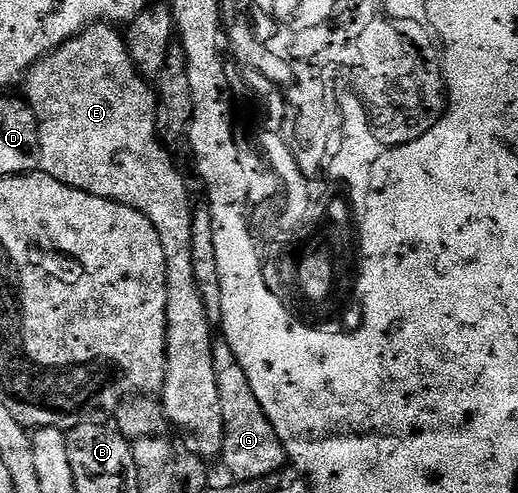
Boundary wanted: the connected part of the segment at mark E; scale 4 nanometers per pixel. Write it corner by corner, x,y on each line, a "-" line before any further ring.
92,24
76,38
70,38
34,62
25,75
25,101
39,121
42,173
66,186
125,204
144,214
153,228
157,228
167,265
167,367
161,405
172,427
179,429
180,426
195,441
195,453
214,460
223,453
225,421
222,420
220,393
213,368
213,324
207,319
205,304
197,288
197,276
193,276
193,201
187,191
187,182
179,175
158,130
156,93
136,72
124,35
115,30
118,29
111,24

